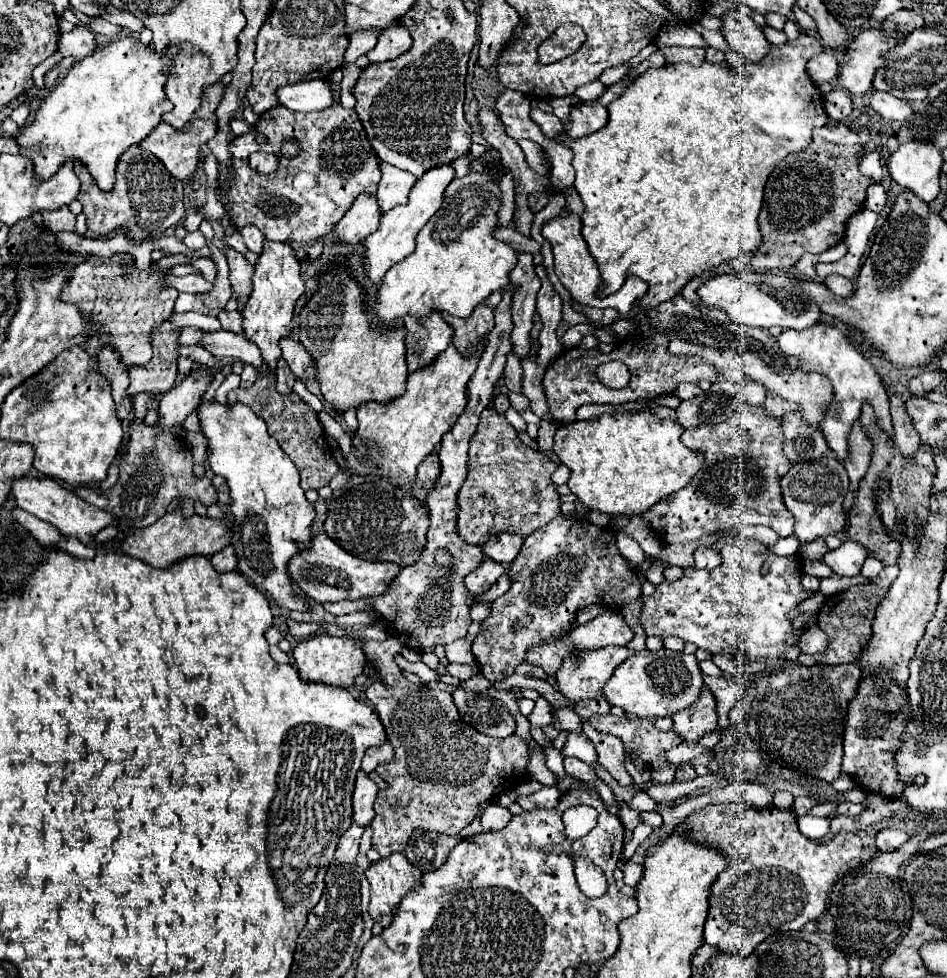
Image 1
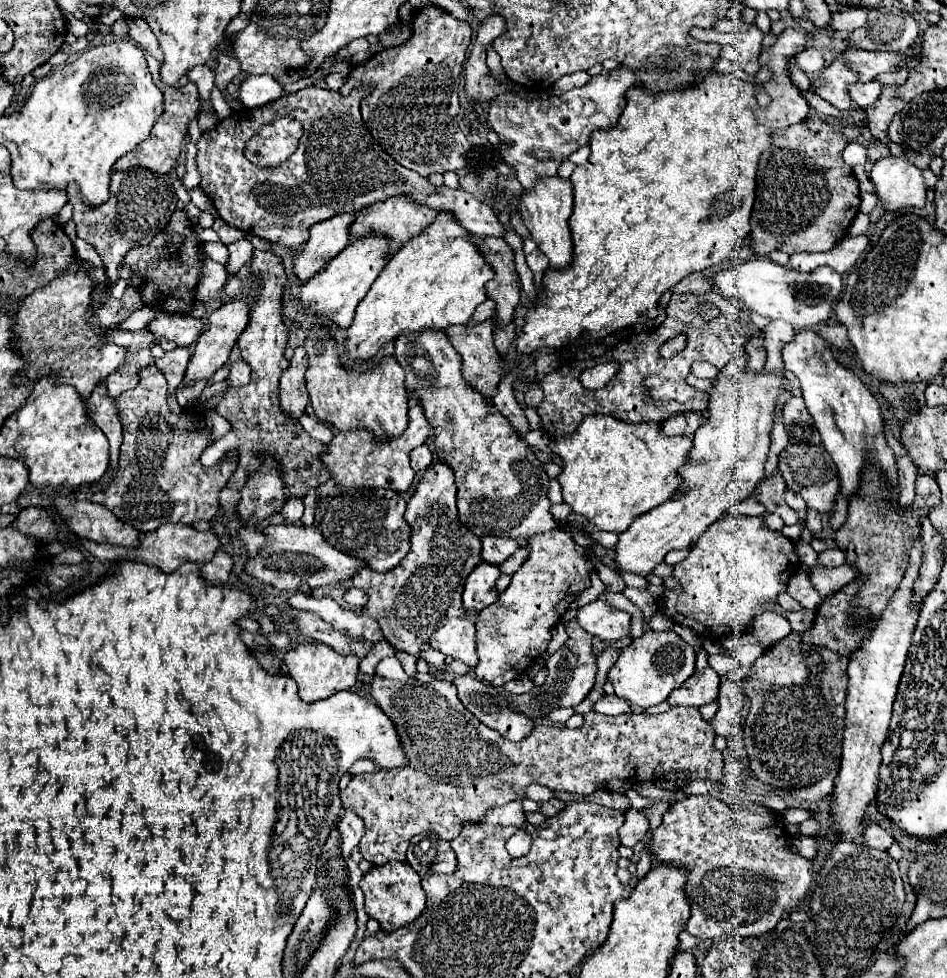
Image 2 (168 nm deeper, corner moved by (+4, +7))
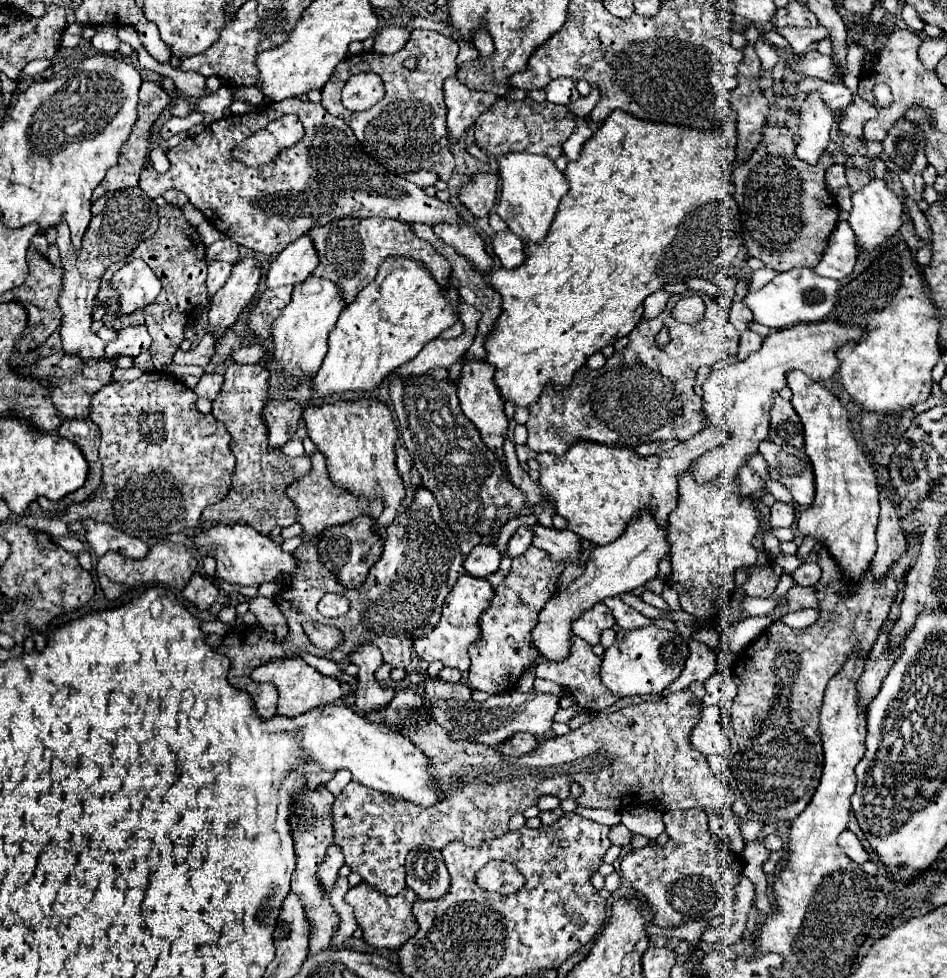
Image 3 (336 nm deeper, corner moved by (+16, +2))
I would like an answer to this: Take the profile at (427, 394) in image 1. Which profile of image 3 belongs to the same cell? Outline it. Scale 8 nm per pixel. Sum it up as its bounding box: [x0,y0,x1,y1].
[286,452,380,538]

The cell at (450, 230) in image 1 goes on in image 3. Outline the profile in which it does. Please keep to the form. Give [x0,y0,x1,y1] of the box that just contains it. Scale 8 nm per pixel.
[312,260,458,398]

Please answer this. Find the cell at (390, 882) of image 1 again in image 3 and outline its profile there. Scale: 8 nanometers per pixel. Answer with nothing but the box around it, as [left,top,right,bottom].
[344,882,418,950]

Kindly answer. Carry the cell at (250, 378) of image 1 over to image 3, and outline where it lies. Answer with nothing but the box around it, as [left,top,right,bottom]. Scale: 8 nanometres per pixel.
[194,374,224,400]

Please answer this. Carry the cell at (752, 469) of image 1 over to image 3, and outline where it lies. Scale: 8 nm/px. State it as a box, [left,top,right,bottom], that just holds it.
[770,502,796,528]

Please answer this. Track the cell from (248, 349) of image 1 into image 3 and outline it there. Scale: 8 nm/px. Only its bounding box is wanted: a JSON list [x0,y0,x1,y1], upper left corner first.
[106,326,152,358]

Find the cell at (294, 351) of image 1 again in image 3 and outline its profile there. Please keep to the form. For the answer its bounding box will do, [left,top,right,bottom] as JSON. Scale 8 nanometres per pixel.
[262,400,302,448]

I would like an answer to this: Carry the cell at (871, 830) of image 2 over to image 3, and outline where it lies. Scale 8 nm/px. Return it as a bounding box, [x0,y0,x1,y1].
[838,830,870,864]

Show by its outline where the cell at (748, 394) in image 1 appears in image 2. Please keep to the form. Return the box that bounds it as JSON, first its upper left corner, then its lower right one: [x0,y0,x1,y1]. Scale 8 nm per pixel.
[746,339,766,373]

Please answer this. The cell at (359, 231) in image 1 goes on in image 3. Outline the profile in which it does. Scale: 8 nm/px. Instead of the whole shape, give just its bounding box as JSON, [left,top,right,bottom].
[266,234,316,286]

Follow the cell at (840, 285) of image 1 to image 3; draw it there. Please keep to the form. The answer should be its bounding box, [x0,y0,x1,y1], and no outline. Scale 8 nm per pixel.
[744,268,840,330]

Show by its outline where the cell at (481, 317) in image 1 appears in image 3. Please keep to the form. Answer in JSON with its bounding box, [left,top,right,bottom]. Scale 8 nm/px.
[458,360,508,462]

